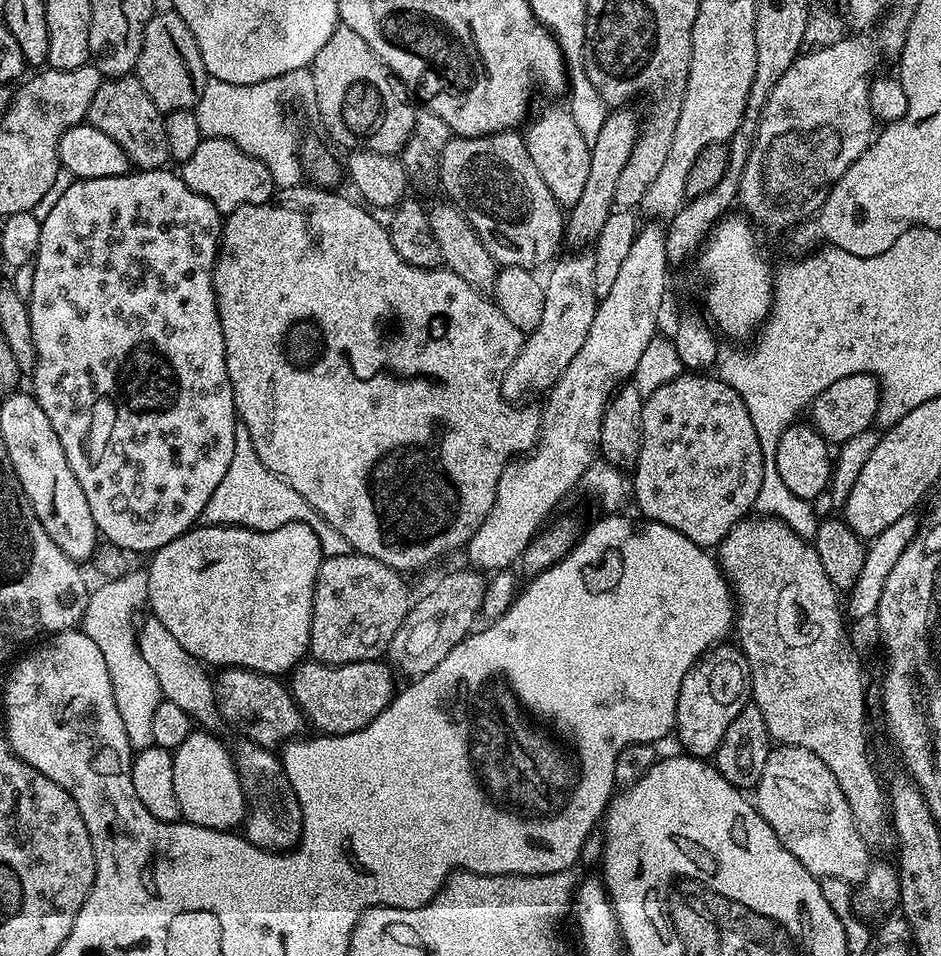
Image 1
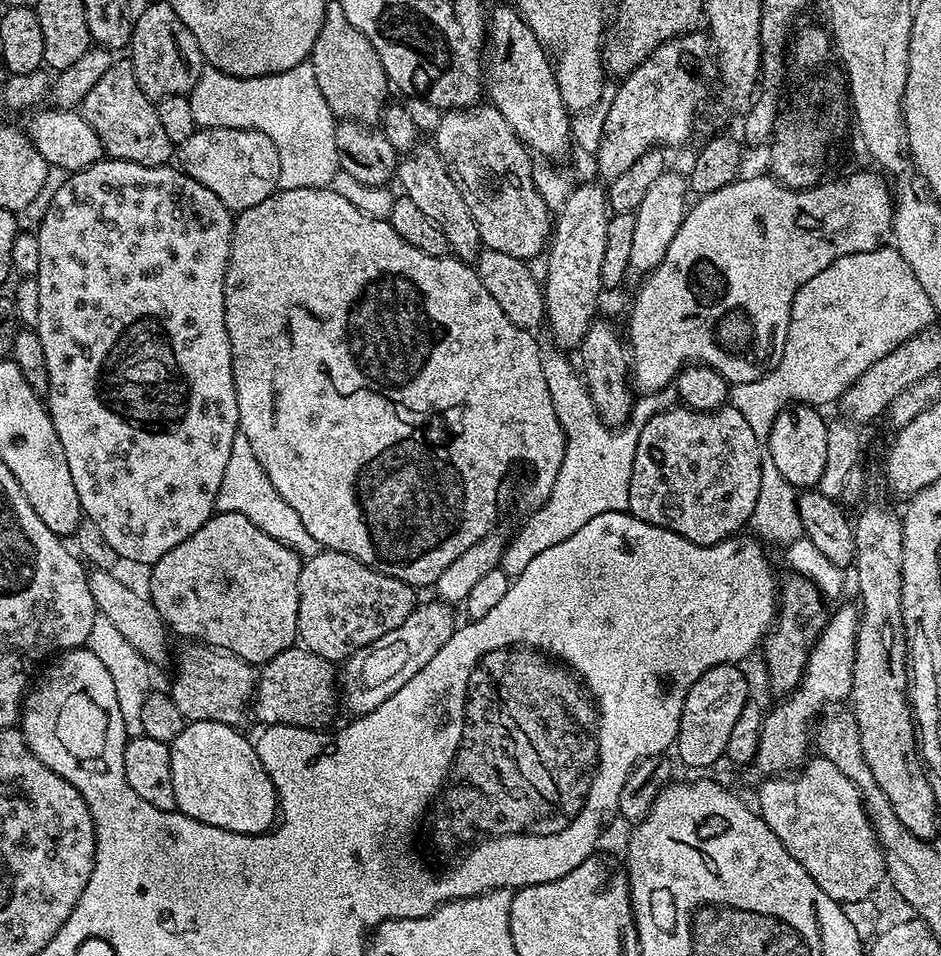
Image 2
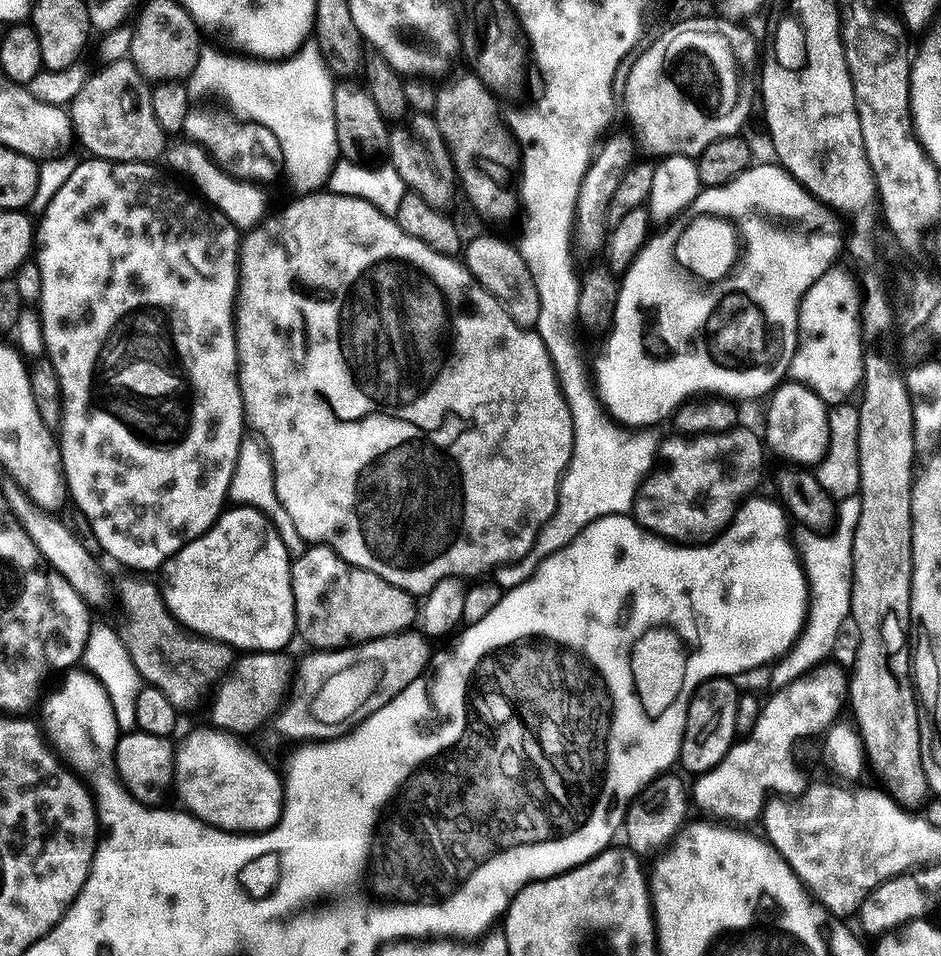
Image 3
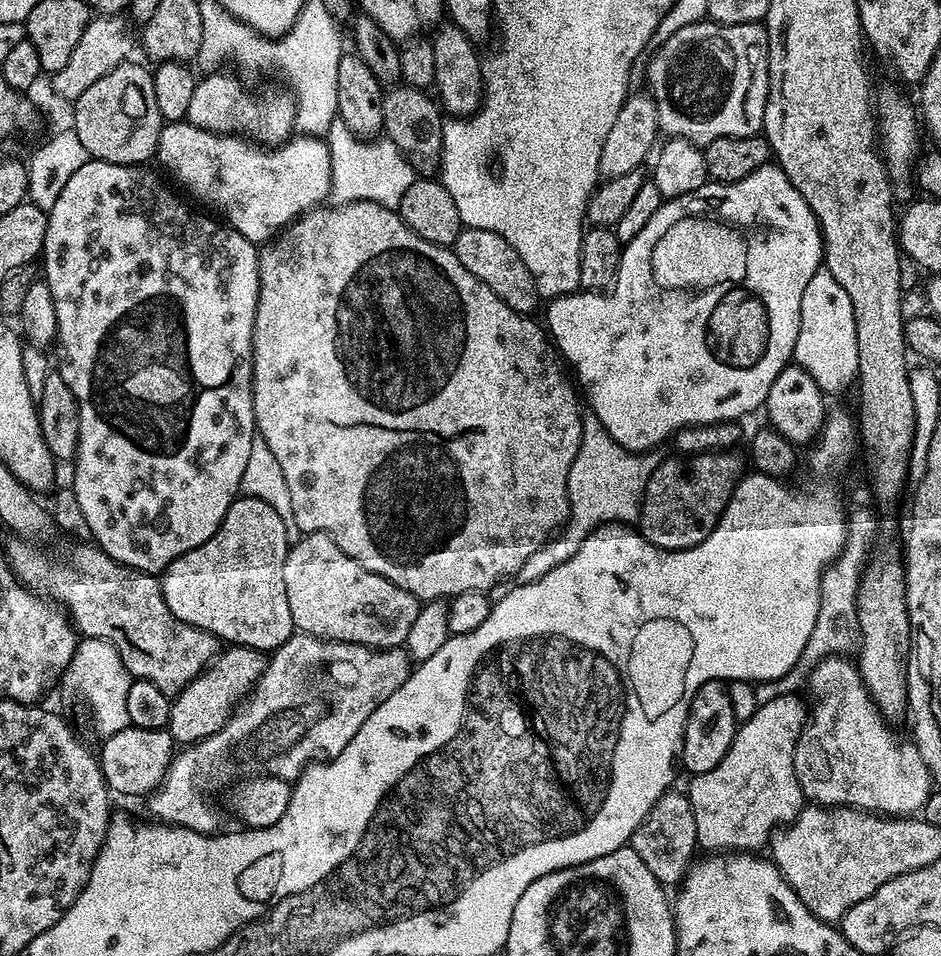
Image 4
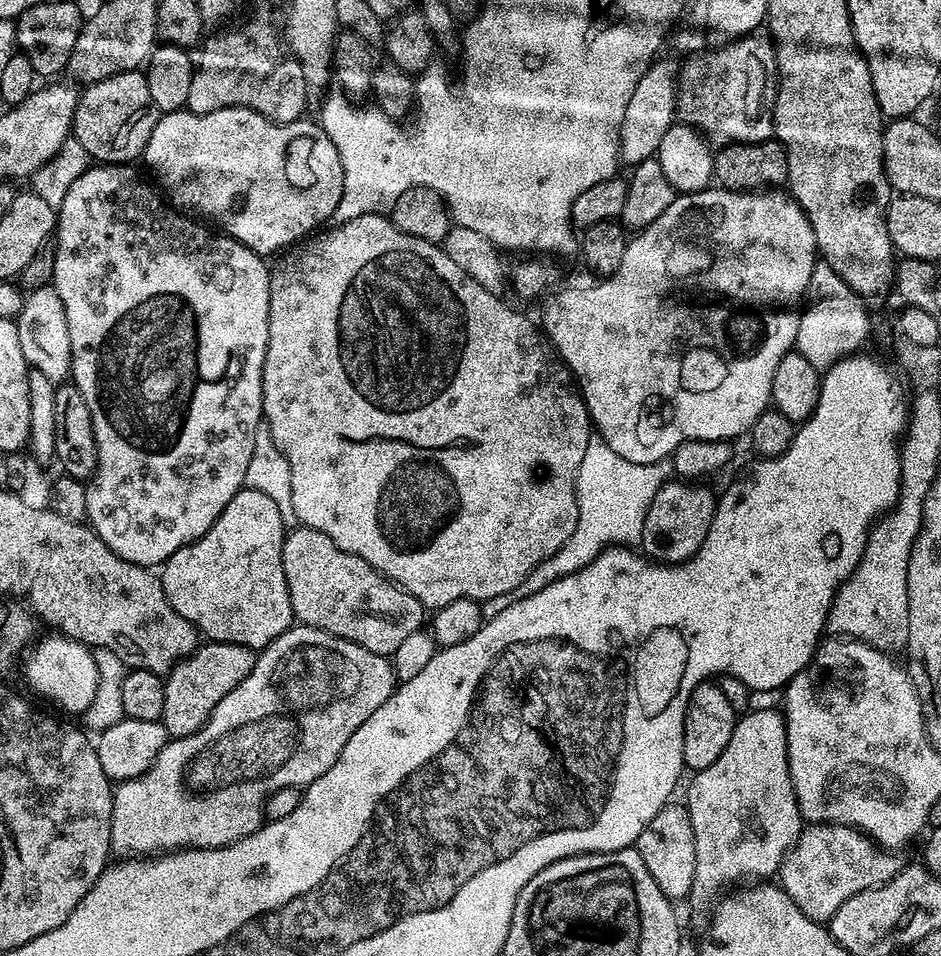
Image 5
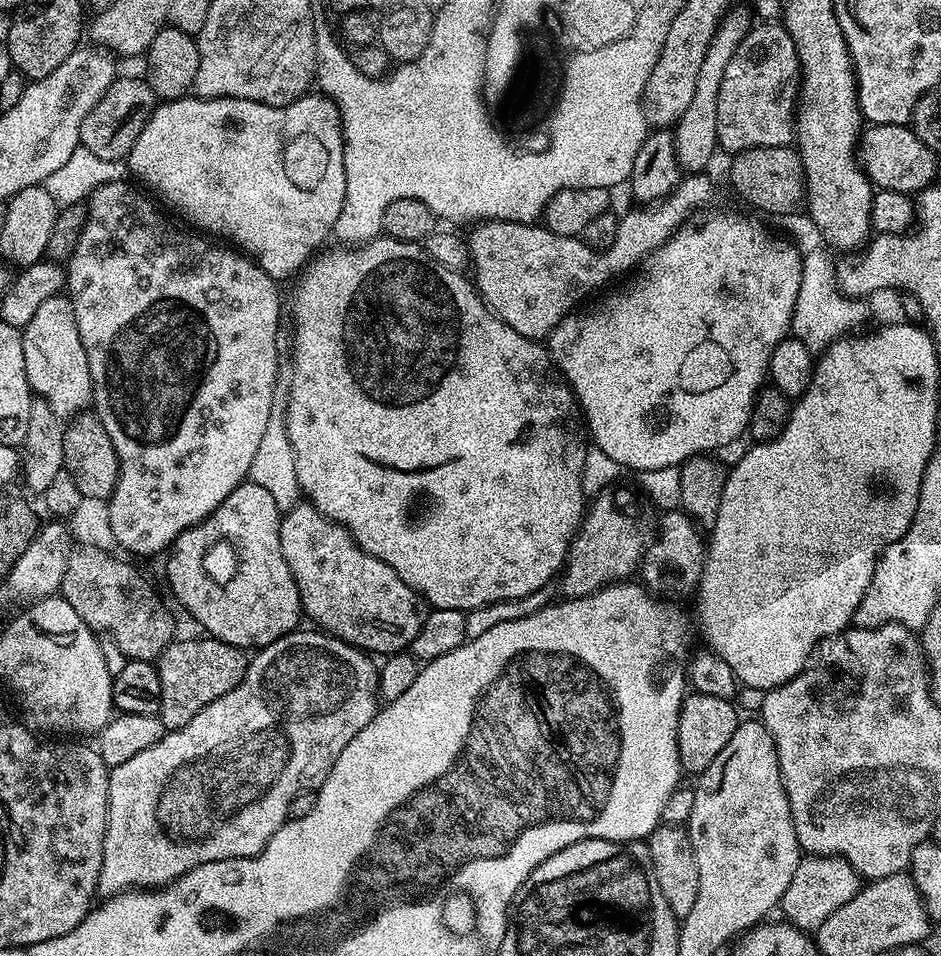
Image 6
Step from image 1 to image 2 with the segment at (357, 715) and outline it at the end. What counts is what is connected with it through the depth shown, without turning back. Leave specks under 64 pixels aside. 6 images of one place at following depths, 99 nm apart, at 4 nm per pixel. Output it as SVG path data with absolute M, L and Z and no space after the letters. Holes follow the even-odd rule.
M303 646L287 648L259 669L254 709L261 725L293 724L296 728L323 729L336 716L336 668L331 660Z

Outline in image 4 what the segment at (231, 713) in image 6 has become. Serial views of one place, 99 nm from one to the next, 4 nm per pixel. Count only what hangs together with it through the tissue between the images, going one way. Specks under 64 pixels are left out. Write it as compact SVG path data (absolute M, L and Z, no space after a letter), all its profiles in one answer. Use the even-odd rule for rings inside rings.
M293 634L281 648L271 653L255 688L236 705L236 711L228 717L228 721L212 736L181 747L173 755L164 781L147 797L148 812L152 815L149 817L195 832L215 833L219 829L216 827L220 824L220 812L212 801L212 795L219 788L227 789L235 785L245 774L249 777L267 774L279 780L295 782L309 764L333 760L346 750L350 738L358 734L362 722L366 722L366 718L370 718L370 714L374 714L374 710L378 710L378 706L382 706L382 702L386 702L386 698L402 686L402 682L406 682L409 671L410 657L403 647L368 648L364 644L343 644L337 640ZM316 707L328 707L328 712L321 716L308 716L308 708ZM288 724L294 731L300 732L300 736L288 740Z

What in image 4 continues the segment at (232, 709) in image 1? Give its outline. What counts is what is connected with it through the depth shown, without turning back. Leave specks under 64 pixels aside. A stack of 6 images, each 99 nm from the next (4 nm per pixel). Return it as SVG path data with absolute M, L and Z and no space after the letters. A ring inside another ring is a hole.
M12 539L6 555L16 579L66 610L81 637L111 642L133 678L154 682L158 690L175 698L220 655L218 637L182 622L166 606L160 581L153 573L119 564L92 542L76 544L65 556L56 557L43 552L36 542Z

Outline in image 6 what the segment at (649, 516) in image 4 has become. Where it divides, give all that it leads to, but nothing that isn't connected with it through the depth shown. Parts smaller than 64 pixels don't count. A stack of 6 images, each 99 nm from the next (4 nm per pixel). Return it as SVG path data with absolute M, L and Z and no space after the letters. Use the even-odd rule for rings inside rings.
M668 510L663 513L664 516L660 520L660 533L657 534L656 537L651 537L650 543L645 547L644 550L644 559L638 569L639 575L642 577L642 583L645 588L648 589L649 592L655 594L660 598L668 598L664 596L688 596L691 597L693 593L695 593L696 585L700 583L700 575L702 574L702 570L704 569L704 557L706 555L706 540L705 537L700 537L702 535L701 529L698 527L695 520L692 519L691 516L688 515L687 512L683 510Z

